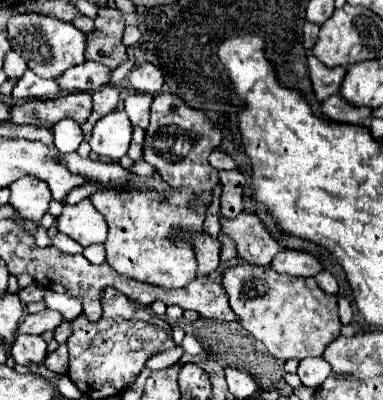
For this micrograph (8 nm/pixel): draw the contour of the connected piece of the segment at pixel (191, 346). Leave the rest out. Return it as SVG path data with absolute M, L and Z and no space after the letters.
M186 334L186 336L184 336L184 340L182 340L182 348L184 348L184 352L188 352L188 354L198 354L198 356L200 356L200 354L204 354L204 358L206 358L206 360L210 358L210 354L208 354L208 352L204 352L204 350L202 350L202 346L198 344L198 340L196 340L194 336L190 336L190 334Z

